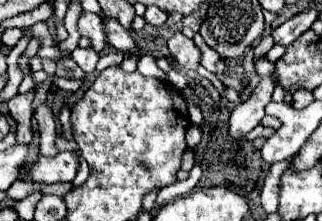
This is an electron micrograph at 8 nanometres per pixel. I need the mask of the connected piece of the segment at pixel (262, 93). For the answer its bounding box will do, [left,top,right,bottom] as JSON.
[229,57,275,141]

